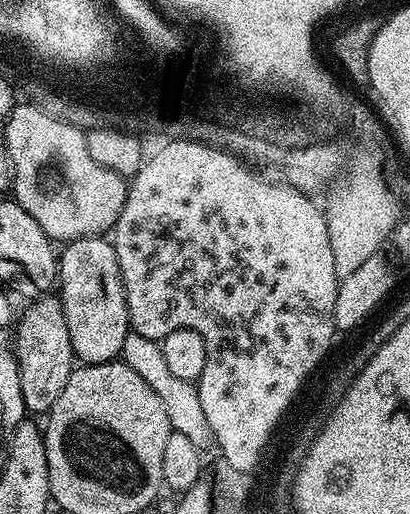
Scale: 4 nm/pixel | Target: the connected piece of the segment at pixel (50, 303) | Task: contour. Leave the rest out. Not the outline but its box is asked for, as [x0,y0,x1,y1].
[16,294,76,413]

